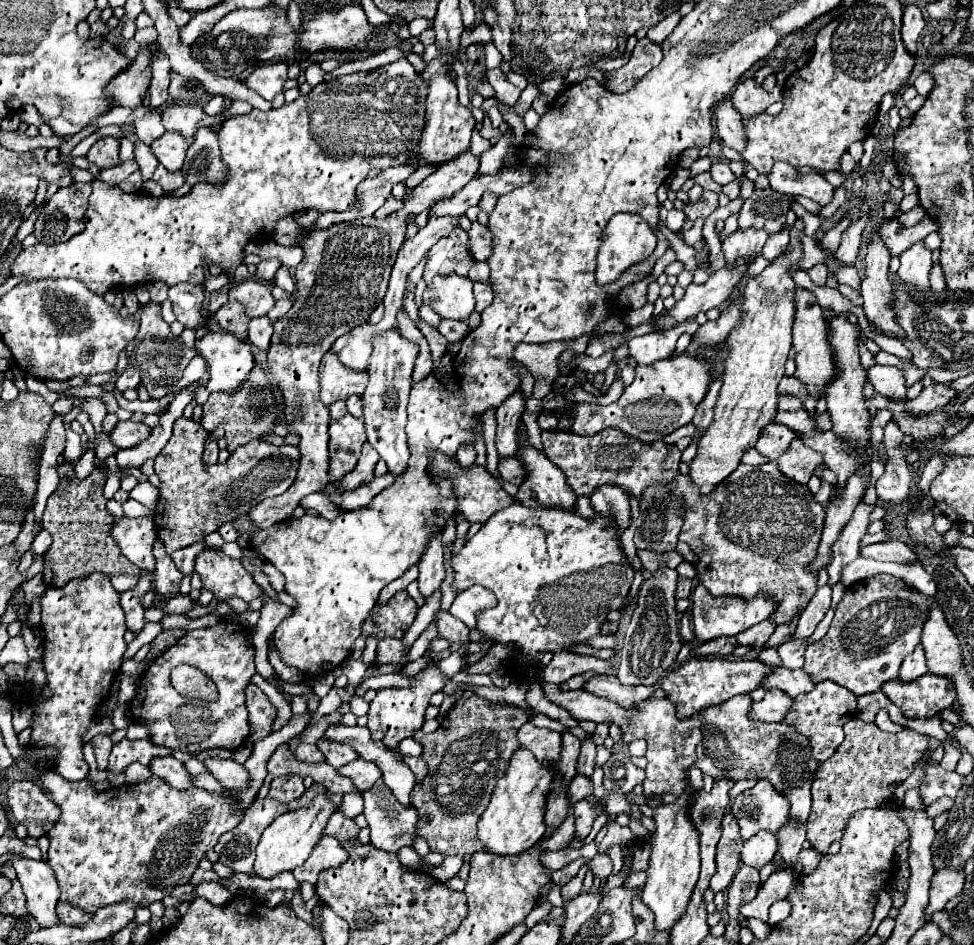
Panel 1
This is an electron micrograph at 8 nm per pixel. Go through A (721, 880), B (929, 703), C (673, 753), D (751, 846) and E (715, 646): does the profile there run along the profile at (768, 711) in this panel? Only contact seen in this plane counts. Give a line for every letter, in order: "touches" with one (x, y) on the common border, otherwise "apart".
A: apart
B: apart
C: touches (761, 720)
D: apart
E: apart

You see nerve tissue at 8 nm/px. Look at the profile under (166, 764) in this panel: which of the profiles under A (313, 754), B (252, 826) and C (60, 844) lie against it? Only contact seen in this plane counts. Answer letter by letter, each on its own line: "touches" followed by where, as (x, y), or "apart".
A: apart
B: apart
C: touches (172, 785)

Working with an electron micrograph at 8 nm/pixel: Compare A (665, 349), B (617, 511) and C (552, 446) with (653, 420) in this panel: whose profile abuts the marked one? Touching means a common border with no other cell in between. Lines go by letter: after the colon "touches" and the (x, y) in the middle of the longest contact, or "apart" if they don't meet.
A: touches (655, 362)
B: apart
C: touches (617, 429)

